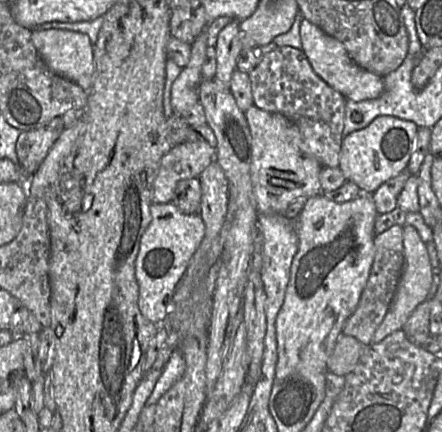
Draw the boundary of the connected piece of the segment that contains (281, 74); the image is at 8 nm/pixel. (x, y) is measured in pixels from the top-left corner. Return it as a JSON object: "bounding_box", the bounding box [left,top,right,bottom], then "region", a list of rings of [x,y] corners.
{"bounding_box":[248,46,346,168],"region":[[[291,46],[277,47],[248,74],[254,106],[288,118],[300,132],[303,152],[323,168],[338,168],[346,99],[313,71],[304,52]]]}

